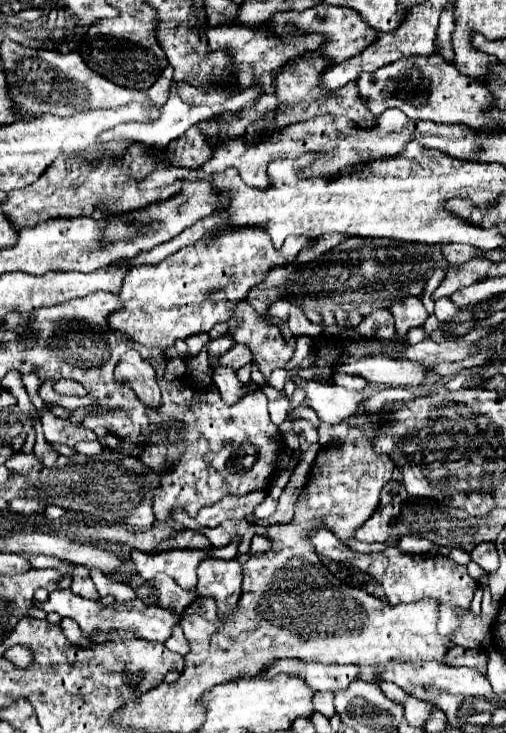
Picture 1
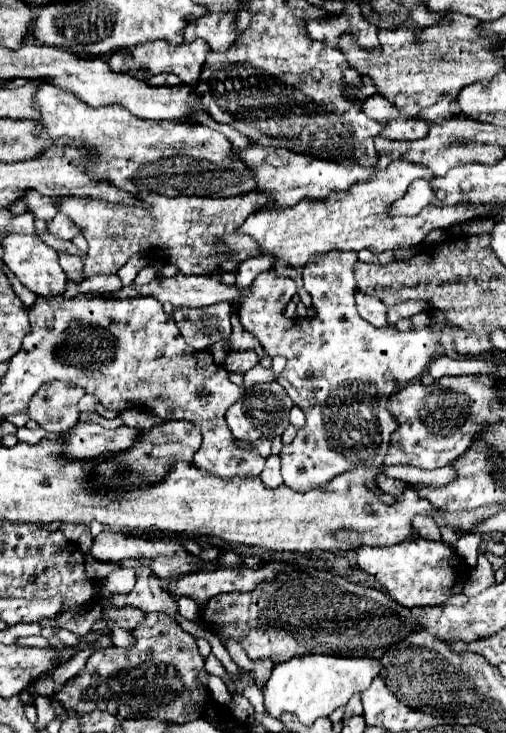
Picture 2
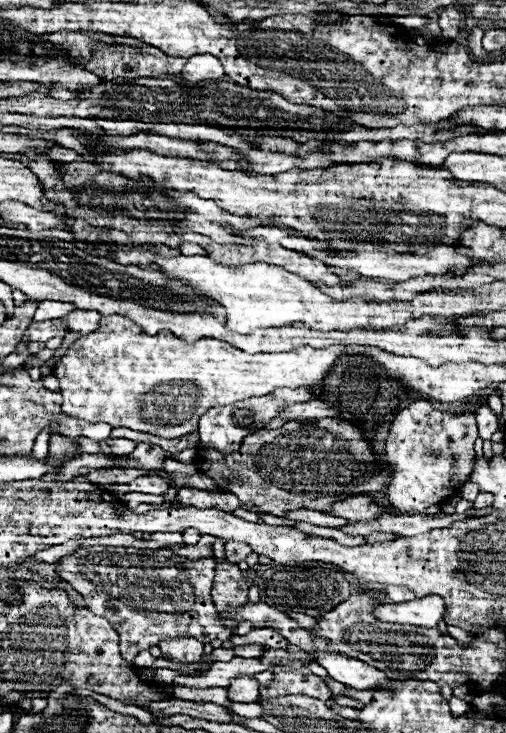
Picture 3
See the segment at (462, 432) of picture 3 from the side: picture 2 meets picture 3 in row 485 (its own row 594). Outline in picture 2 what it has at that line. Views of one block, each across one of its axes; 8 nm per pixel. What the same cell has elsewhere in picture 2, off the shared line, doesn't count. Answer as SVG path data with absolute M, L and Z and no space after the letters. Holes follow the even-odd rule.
M412 540L400 542L388 548L372 548L364 546L358 550L358 566L372 574L382 588L402 606L440 606L452 594L462 594L466 586L468 568L452 546L434 540Z

